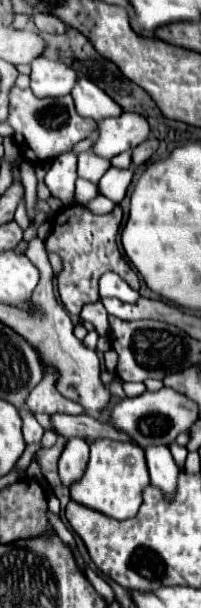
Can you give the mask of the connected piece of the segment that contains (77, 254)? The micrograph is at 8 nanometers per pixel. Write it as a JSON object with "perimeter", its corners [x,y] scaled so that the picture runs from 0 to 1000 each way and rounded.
{"perimeter":[[[358,336],[279,349],[259,362],[259,382],[229,391],[229,414],[279,414],[308,424],[308,444],[279,451],[289,484],[308,500],[348,516],[398,516],[418,500],[488,493],[488,461],[517,447],[557,444],[607,461],[627,461],[667,477],[697,477],[697,457],[607,424],[587,411],[587,378],[597,378],[607,349],[577,342],[547,352],[468,352],[408,336]]]}

